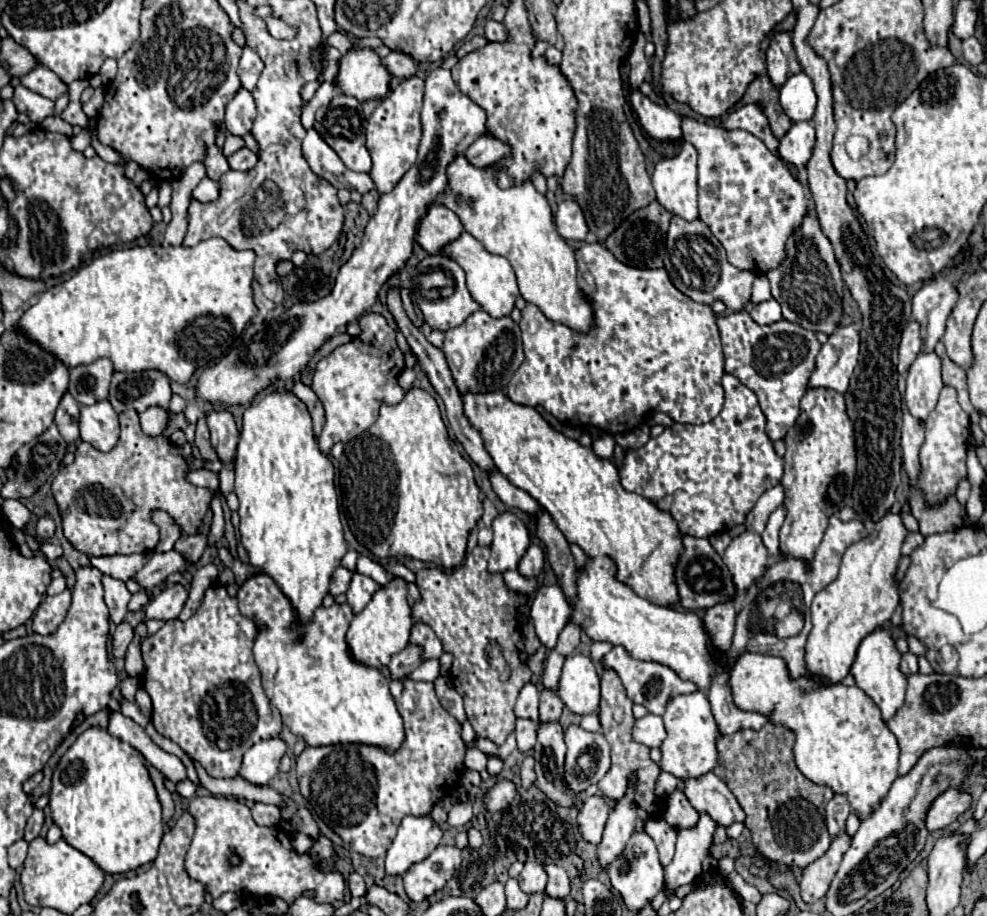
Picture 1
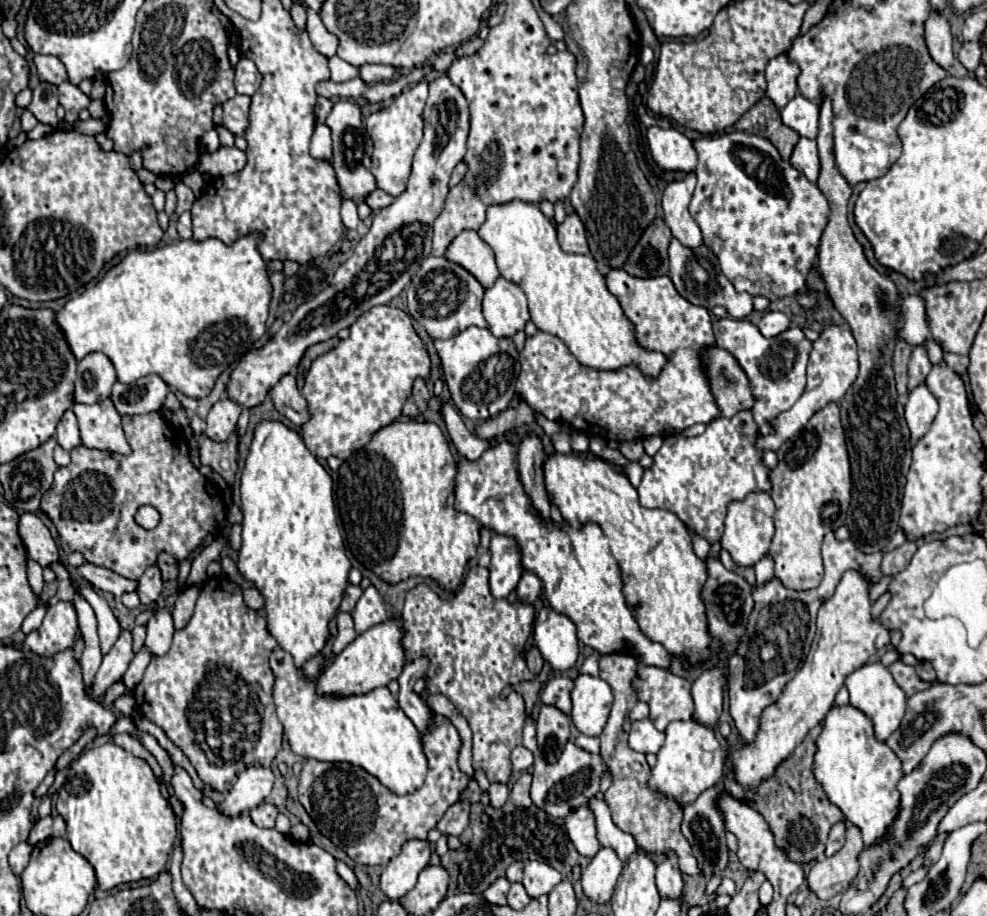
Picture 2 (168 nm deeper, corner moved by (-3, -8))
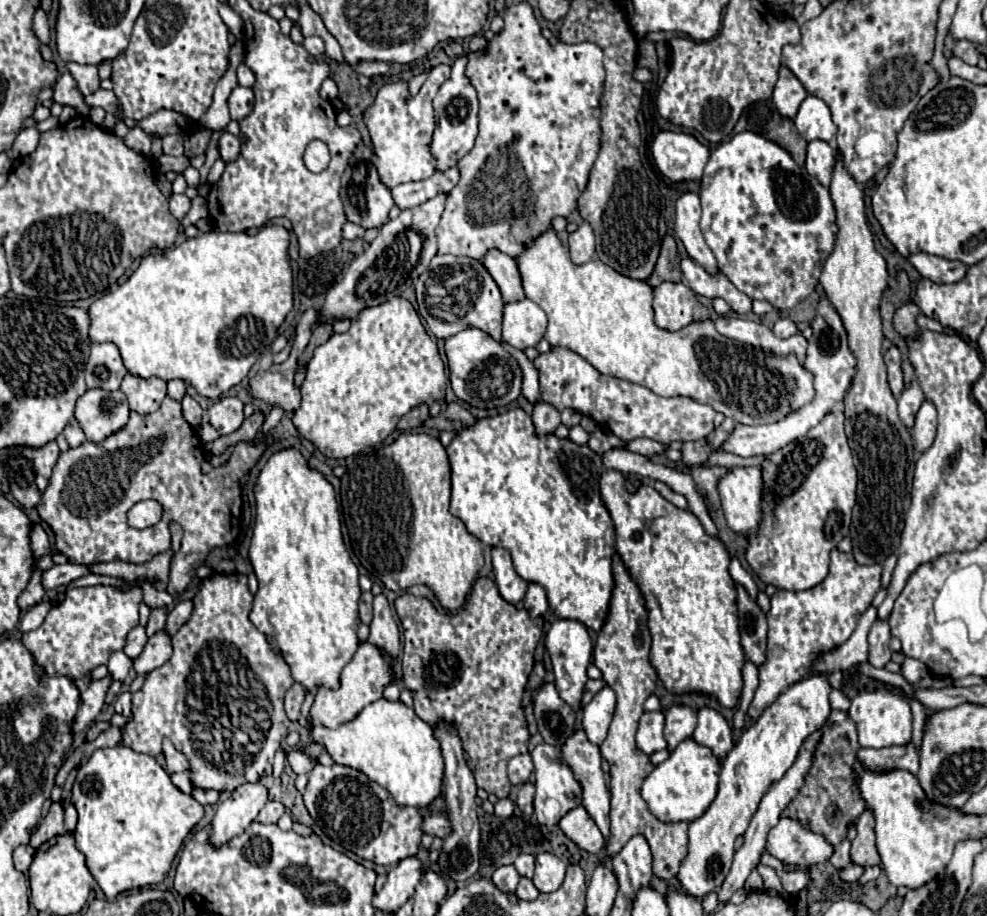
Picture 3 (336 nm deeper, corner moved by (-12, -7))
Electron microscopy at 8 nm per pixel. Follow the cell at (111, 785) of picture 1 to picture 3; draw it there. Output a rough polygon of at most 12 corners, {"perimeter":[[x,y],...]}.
{"perimeter":[[100,748],[72,790],[106,898],[160,884],[204,808]]}

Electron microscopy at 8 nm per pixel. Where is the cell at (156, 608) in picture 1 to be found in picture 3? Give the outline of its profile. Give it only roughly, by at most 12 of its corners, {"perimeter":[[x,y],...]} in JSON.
{"perimeter":[[166,630],[148,638],[144,652],[134,660],[138,674],[160,668],[172,656]]}

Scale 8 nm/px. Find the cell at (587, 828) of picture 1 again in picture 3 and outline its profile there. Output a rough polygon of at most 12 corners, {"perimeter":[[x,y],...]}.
{"perimeter":[[582,806],[560,820],[574,844],[590,854],[606,846],[598,826]]}

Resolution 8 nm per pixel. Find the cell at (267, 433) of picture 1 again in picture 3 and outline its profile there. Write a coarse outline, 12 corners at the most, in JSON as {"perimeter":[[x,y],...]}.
{"perimeter":[[296,448],[256,486],[252,624],[302,686],[358,648],[334,486]]}

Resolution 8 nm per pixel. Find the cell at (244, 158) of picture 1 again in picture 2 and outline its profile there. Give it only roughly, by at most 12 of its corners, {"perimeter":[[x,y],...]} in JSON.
{"perimeter":[[237,147],[203,153],[199,173],[223,177],[245,167],[245,153]]}

